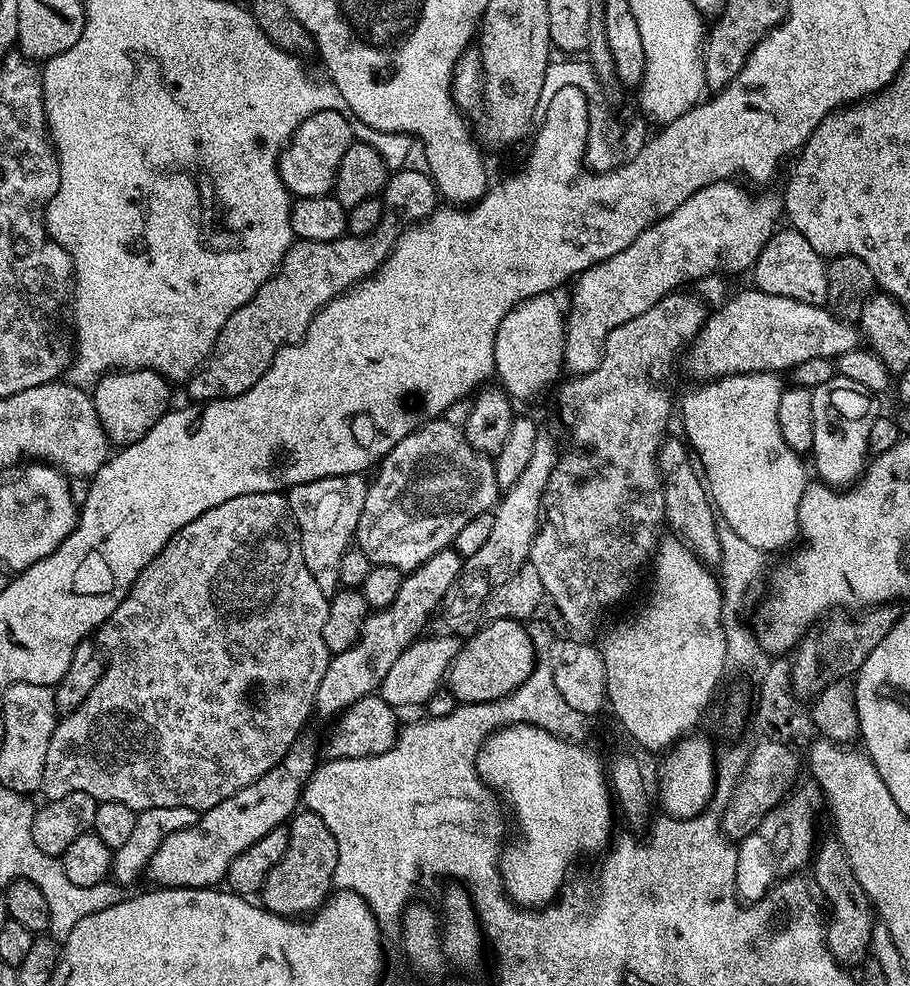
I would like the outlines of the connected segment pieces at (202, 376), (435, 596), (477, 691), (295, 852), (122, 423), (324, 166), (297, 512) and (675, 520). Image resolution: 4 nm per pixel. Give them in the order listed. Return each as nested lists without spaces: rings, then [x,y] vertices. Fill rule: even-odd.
[[[409,166],[393,171],[388,177],[388,184],[383,190],[382,201],[384,200],[384,213],[380,216],[380,225],[376,232],[369,236],[352,236],[345,234],[339,236],[337,240],[330,242],[310,242],[309,240],[296,240],[288,247],[288,252],[284,255],[284,261],[280,264],[280,269],[276,275],[270,277],[265,284],[257,290],[254,298],[246,302],[238,310],[226,318],[226,326],[218,334],[216,344],[207,360],[196,369],[191,380],[187,381],[186,388],[193,396],[193,401],[207,402],[210,400],[229,400],[235,396],[240,396],[243,392],[248,392],[262,374],[274,362],[274,354],[285,344],[294,344],[306,334],[310,322],[321,310],[323,310],[332,299],[340,296],[354,284],[359,284],[361,280],[375,276],[376,271],[384,265],[384,259],[392,252],[392,248],[398,242],[398,238],[404,233],[405,228],[425,220],[430,213],[436,211],[438,207],[438,189],[432,183],[431,176],[427,171],[420,172],[415,166]]]
[[[445,550],[434,554],[412,572],[407,573],[401,582],[401,589],[394,602],[380,611],[373,611],[362,626],[360,641],[350,650],[335,653],[326,666],[326,674],[322,674],[322,682],[318,686],[315,711],[324,716],[339,717],[354,702],[373,695],[381,682],[394,666],[398,654],[406,650],[428,624],[428,619],[437,615],[446,590],[450,590],[460,576],[462,558],[455,550]]]
[[[489,620],[481,632],[465,639],[460,646],[460,653],[454,658],[446,677],[447,687],[452,689],[460,704],[490,702],[508,696],[534,670],[538,663],[536,647],[527,627],[518,620]]]
[[[311,810],[297,811],[291,817],[287,830],[286,854],[282,854],[278,866],[270,870],[258,900],[268,911],[279,916],[304,918],[323,906],[333,891],[332,879],[338,866],[338,842],[334,842],[330,826]]]
[[[152,368],[113,370],[99,380],[91,389],[90,395],[98,410],[98,418],[106,430],[109,441],[113,445],[123,446],[138,442],[138,438],[145,436],[150,430],[150,426],[154,426],[154,422],[158,422],[158,418],[162,418],[165,412],[169,411],[170,403],[168,404],[168,399],[171,398],[172,392],[168,388],[171,388],[169,381]]]
[[[322,110],[318,114],[310,114],[310,118],[298,126],[276,161],[282,182],[293,197],[327,196],[335,189],[338,166],[342,166],[346,150],[354,143],[351,123],[353,121],[344,112]]]
[[[360,474],[327,476],[314,482],[295,484],[287,489],[288,508],[296,519],[296,527],[300,529],[302,558],[306,562],[306,570],[314,574],[314,582],[318,582],[323,592],[332,594],[341,587],[338,562],[342,562],[342,554],[353,543],[356,534],[368,493],[369,481],[364,479]]]
[[[679,435],[671,436],[661,440],[660,449],[656,455],[656,465],[660,471],[664,495],[664,515],[670,528],[672,524],[671,531],[683,539],[701,562],[709,566],[719,565],[720,547],[718,546],[718,530],[714,530],[712,497],[708,495],[705,481],[698,471],[697,461],[689,445]]]

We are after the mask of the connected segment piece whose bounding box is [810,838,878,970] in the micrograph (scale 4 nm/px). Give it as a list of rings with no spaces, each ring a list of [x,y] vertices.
[[[829,838],[822,841],[821,839],[811,858],[811,868],[812,880],[816,883],[817,890],[824,895],[825,902],[828,903],[824,942],[839,964],[843,964],[849,970],[855,969],[855,964],[863,965],[869,959],[872,929],[878,920],[877,913],[873,909],[866,890],[862,890],[862,886],[849,869],[844,847],[840,845],[839,840]]]

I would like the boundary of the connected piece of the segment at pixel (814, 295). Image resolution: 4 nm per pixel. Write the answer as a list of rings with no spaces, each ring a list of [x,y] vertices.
[[[788,226],[785,229],[785,232],[777,230],[772,233],[762,254],[756,259],[755,287],[771,296],[794,298],[798,302],[817,306],[827,305],[828,270],[825,257],[818,255],[814,246],[810,246],[810,242],[806,242],[806,238],[802,238],[802,234],[798,234],[795,228]]]

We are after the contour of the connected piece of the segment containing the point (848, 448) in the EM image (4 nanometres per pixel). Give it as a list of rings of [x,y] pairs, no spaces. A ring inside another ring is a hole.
[[[839,374],[832,376],[830,382],[822,382],[822,386],[812,389],[814,442],[810,459],[816,463],[816,472],[820,475],[817,477],[837,490],[855,484],[869,463],[870,426],[874,426],[877,418],[877,413],[872,412],[872,400],[873,393]]]

